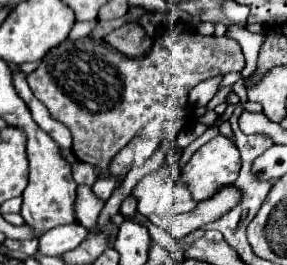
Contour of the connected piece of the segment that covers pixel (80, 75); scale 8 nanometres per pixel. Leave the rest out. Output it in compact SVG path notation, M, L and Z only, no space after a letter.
M176 23L176 25L166 25L164 31L160 31L160 33L154 37L154 43L152 43L152 49L150 49L150 53L148 53L148 59L128 59L128 57L122 55L122 53L112 53L112 51L108 51L106 47L102 47L98 41L94 41L94 39L90 39L90 37L84 37L84 39L78 39L78 41L66 39L62 45L58 45L56 49L52 49L52 51L40 61L40 67L38 67L34 73L28 75L28 85L30 85L32 93L34 93L34 97L36 97L38 101L42 101L42 103L48 107L50 115L52 115L56 121L64 123L64 125L70 129L72 139L74 139L74 141L72 141L72 151L74 151L76 159L82 161L82 163L94 165L94 167L98 169L98 179L104 179L104 177L110 177L108 165L110 165L112 157L114 157L128 141L132 141L134 137L140 137L140 139L160 139L160 137L164 137L166 133L172 133L174 127L176 127L178 123L186 125L184 121L190 117L190 111L188 111L188 107L190 107L188 93L190 93L192 87L196 87L198 83L202 83L202 81L206 81L206 79L210 79L210 77L214 77L214 75L226 74L230 73L230 71L242 71L242 69L244 69L244 55L242 55L240 45L238 45L234 39L230 39L230 37L204 37L204 35L198 35L198 33L190 33L190 31L186 29L184 23Z

